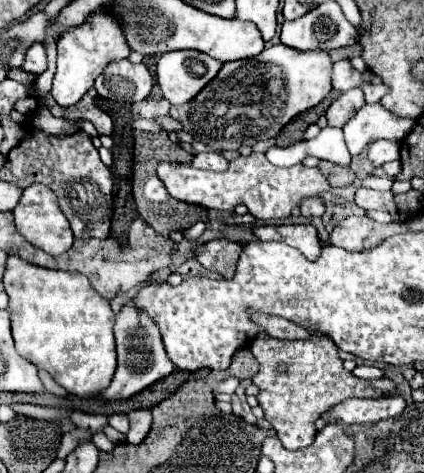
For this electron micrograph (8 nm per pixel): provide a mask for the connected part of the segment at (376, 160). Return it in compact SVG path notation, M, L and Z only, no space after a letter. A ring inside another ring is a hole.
M378 140L364 152L364 156L372 162L374 168L380 168L382 164L386 164L390 160L398 160L400 158L400 146L394 146L388 140Z

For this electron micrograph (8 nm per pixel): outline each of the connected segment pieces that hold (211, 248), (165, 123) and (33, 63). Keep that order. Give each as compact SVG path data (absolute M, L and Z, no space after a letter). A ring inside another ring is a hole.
M210 240L208 244L204 244L196 250L196 260L204 268L208 268L212 272L218 272L220 276L232 278L240 252L242 252L242 246L238 242Z
M170 115L157 117L155 121L161 125L164 131L169 132L178 132L182 130L182 125L174 120Z
M34 44L28 52L26 52L26 60L22 64L22 70L28 74L42 74L48 68L48 58L46 58L46 50L42 44Z

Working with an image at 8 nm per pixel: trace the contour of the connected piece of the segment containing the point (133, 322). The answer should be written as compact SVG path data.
M128 298L122 304L120 312L116 314L114 338L116 338L116 352L118 352L118 368L116 368L116 374L114 374L110 386L102 392L104 400L110 400L110 402L128 400L128 398L140 394L142 390L146 390L148 386L152 386L154 382L162 380L164 376L168 376L174 370L174 366L164 350L160 328L154 324L154 320L150 318L148 312L134 306L132 298Z

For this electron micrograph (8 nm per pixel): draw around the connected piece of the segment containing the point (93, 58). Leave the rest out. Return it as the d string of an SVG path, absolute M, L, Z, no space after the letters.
M94 14L90 22L84 22L80 28L66 32L66 36L58 38L58 62L52 86L52 98L62 106L70 108L82 100L82 96L92 88L94 78L114 60L128 58L130 48L122 38L122 30L118 30L118 22L110 18L110 14Z

